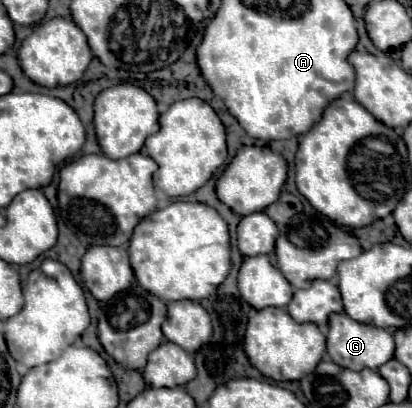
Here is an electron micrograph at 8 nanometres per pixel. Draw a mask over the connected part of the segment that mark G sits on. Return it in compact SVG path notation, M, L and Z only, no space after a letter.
M341 312L341 314L333 314L333 318L329 318L327 352L333 362L337 362L339 366L343 366L347 370L363 370L363 368L377 370L379 366L383 366L385 362L389 362L393 358L395 346L393 346L393 336L389 330L361 324L353 318L349 318L345 312Z

